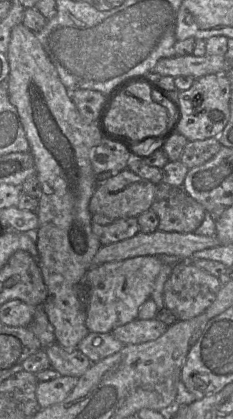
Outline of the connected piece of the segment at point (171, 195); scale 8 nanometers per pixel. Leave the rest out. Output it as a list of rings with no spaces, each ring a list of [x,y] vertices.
[[[161,182],[150,208],[158,218],[158,230],[164,232],[194,233],[204,220],[206,210],[182,186]]]

